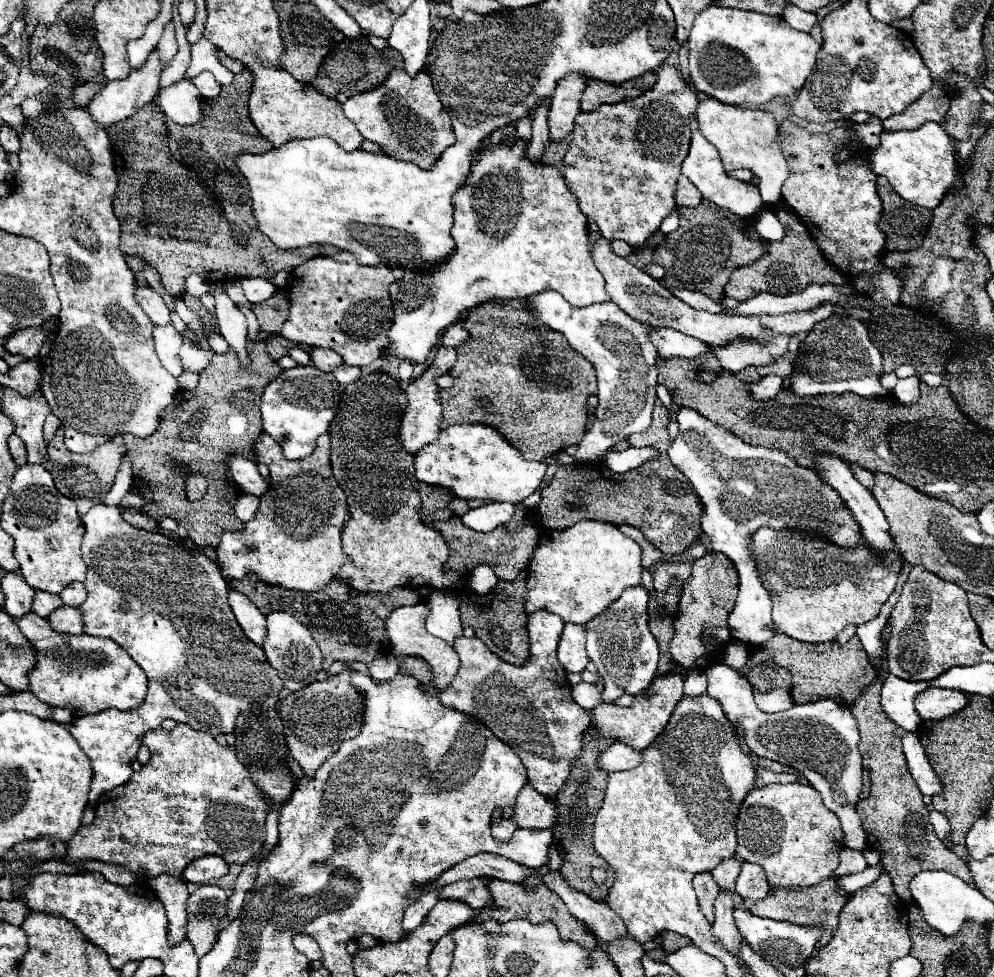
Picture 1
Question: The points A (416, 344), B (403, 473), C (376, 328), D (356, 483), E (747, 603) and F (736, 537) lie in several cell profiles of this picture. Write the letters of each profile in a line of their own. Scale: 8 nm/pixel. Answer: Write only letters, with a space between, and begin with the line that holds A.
A
B D
C
E F

